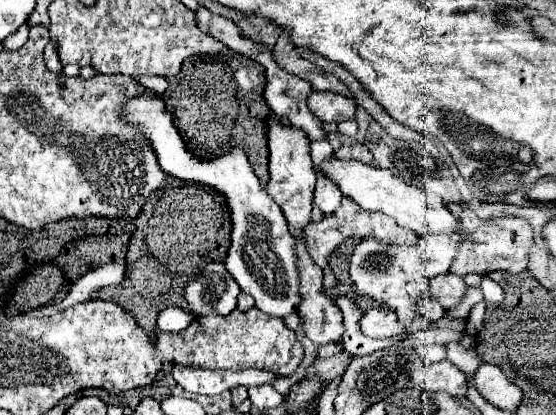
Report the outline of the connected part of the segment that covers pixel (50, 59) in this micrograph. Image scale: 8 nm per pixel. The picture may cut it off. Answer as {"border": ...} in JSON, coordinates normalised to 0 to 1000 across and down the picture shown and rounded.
{"border":[[[88,99],[81,113],[81,157],[88,171],[99,171],[99,176],[106,176],[113,166],[113,157],[103,137],[103,113],[95,113],[95,99]]]}

